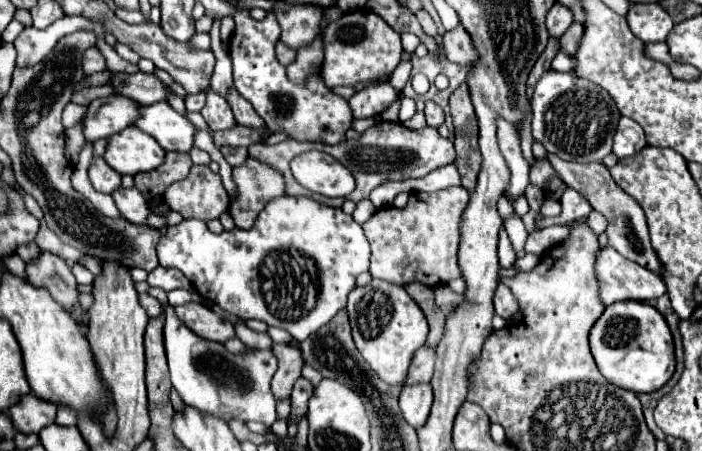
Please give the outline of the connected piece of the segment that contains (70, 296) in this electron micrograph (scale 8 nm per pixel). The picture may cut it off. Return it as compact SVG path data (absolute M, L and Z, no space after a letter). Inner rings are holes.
M40 250L40 256L26 264L26 278L36 286L48 288L52 298L66 310L72 308L72 302L76 302L76 280L66 262L52 252Z

